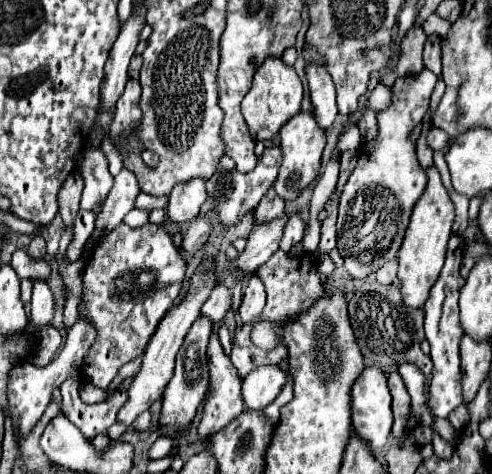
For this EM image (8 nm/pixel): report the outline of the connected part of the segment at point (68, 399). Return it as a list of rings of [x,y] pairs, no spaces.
[[[66,378],[60,384],[62,412],[82,430],[82,434],[92,440],[96,434],[108,430],[118,414],[118,408],[126,404],[126,392],[116,392],[110,400],[100,404],[84,404],[78,396],[78,378]]]

